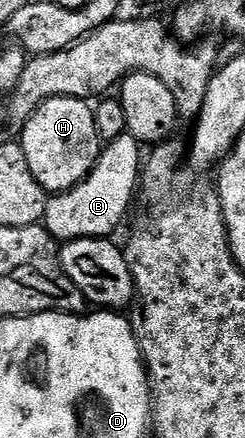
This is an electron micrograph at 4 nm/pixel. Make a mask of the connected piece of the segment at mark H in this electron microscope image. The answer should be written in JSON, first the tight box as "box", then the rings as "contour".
{"box":[21,96,101,194],"contour":[[[72,96],[44,100],[24,126],[21,143],[25,158],[29,158],[29,170],[33,170],[33,178],[41,182],[45,191],[49,194],[67,192],[94,170],[99,157],[101,141],[97,134],[95,109],[88,101]]]}

